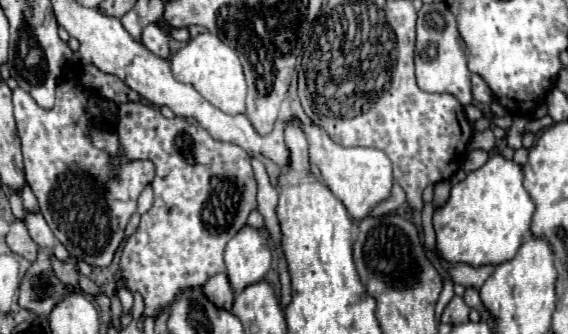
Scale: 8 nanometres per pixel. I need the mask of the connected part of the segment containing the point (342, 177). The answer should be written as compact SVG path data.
M314 124L304 126L304 132L306 132L308 144L310 144L310 162L320 168L326 186L346 206L348 214L354 220L368 216L372 208L376 208L382 200L390 198L392 164L382 150L376 150L376 148L344 148L344 146L332 142L326 136L326 132L322 132Z

